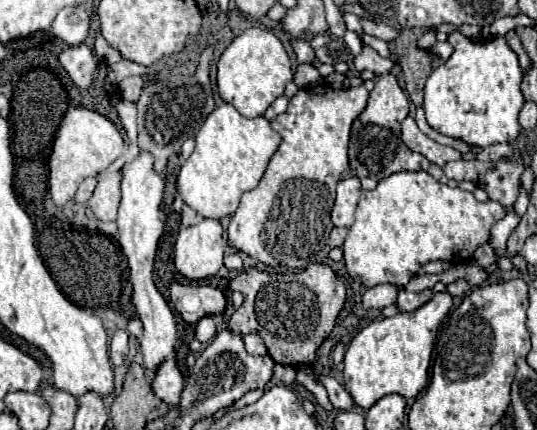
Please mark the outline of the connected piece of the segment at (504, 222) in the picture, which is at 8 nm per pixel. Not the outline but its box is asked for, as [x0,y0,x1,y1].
[491,209,521,255]

